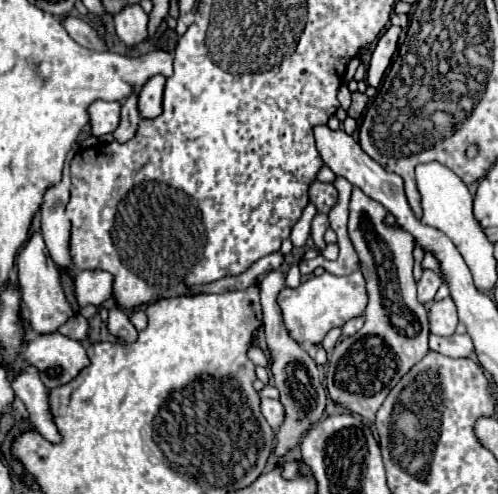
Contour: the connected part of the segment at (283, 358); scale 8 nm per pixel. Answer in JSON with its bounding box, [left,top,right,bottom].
[259,271,325,457]

